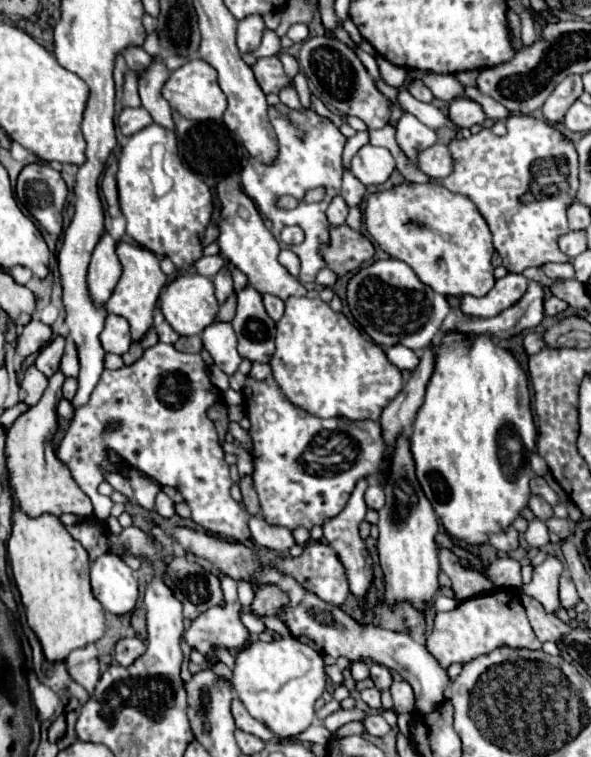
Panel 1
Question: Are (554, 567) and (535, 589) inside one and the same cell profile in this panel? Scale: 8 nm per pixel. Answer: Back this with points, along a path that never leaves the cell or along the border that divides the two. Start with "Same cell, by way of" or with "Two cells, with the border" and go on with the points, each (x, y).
Same cell, by way of (547, 580)

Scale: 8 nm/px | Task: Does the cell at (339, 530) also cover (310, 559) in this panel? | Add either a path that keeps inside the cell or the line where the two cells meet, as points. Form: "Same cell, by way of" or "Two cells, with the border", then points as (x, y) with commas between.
Two cells, with the border (323, 540), (336, 551), (340, 561), (342, 561), (342, 565), (346, 568), (349, 594)

